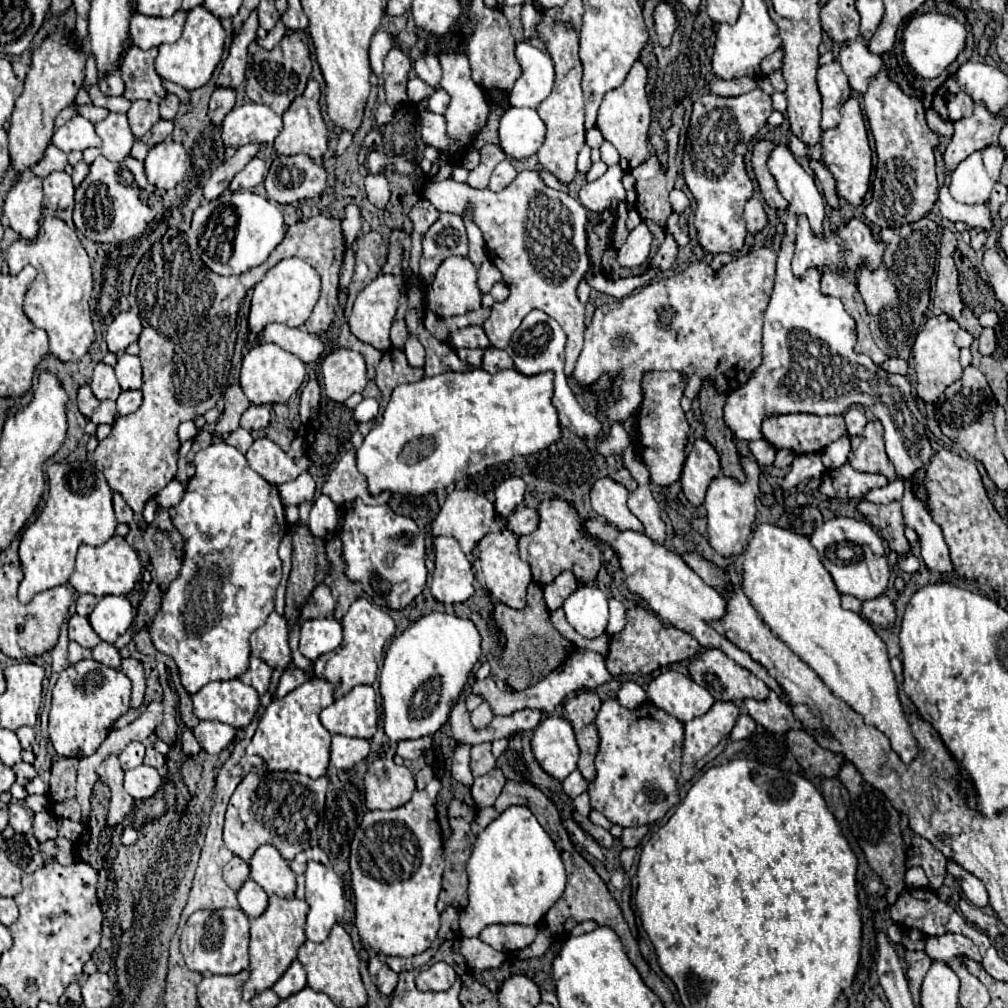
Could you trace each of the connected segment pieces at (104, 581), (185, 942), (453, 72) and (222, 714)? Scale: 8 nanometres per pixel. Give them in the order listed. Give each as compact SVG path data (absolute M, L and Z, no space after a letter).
M112 536L102 546L80 546L76 554L76 570L70 576L70 584L76 588L76 592L84 594L90 592L96 598L102 598L106 594L126 596L136 580L140 576L140 560L134 548L128 546L128 542L122 536Z
M236 908L196 910L180 934L180 952L184 954L188 970L212 974L238 974L248 968L248 916Z
M442 54L440 56L440 64L442 64L442 82L440 88L446 90L450 94L450 106L444 112L446 118L446 134L454 140L458 140L460 144L464 144L462 148L472 144L472 138L486 126L488 114L490 114L490 104L488 98L484 94L484 90L472 80L470 76L470 64L466 56L460 54Z
M242 680L210 682L192 696L194 714L200 720L218 720L234 728L244 728L260 708L258 692Z

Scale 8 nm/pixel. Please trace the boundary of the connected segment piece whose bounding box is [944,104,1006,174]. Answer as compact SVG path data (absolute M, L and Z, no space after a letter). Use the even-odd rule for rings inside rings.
M974 106L974 114L970 118L962 118L954 122L954 134L944 150L946 174L952 172L958 162L970 156L974 150L982 150L982 146L998 144L998 134L1006 122L1002 118L994 118L984 106Z

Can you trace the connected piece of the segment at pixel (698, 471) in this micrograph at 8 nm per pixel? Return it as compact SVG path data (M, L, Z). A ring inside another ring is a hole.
M700 438L686 456L682 470L682 492L692 506L700 506L706 496L706 486L720 474L720 458L714 446Z

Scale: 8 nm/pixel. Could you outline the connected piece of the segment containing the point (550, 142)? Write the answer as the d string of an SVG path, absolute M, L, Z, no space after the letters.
M572 29L570 34L538 34L547 46L556 64L556 82L552 94L536 108L546 124L546 138L538 150L540 164L550 170L560 182L568 184L576 176L576 156L584 146L584 102L582 102L582 64L579 57L579 35Z

